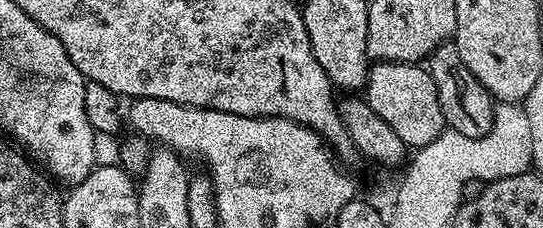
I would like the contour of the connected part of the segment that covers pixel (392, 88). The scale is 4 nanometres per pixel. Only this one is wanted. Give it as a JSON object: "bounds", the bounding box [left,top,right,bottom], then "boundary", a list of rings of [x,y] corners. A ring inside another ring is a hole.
{"bounds":[366,62,446,149],"boundary":[[[373,62],[368,69],[366,98],[370,109],[402,137],[405,148],[419,149],[429,145],[446,128],[434,77],[427,66],[420,63]]]}

